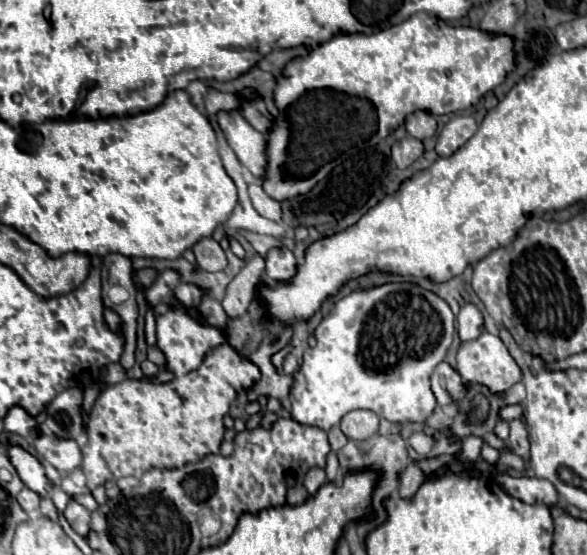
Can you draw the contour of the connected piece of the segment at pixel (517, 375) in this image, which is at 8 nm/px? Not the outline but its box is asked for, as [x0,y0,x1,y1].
[456,331,522,393]

